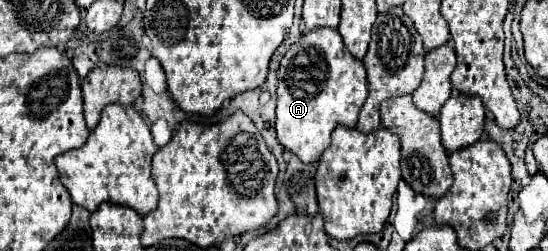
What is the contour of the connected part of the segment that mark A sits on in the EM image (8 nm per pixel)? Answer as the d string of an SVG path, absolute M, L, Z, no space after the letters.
M318 28L304 34L290 50L284 54L278 70L278 106L276 106L276 136L278 142L296 154L304 164L318 164L324 150L330 146L330 134L336 126L356 128L358 112L368 96L366 84L366 68L362 60L356 60L348 54L338 30L334 28Z

